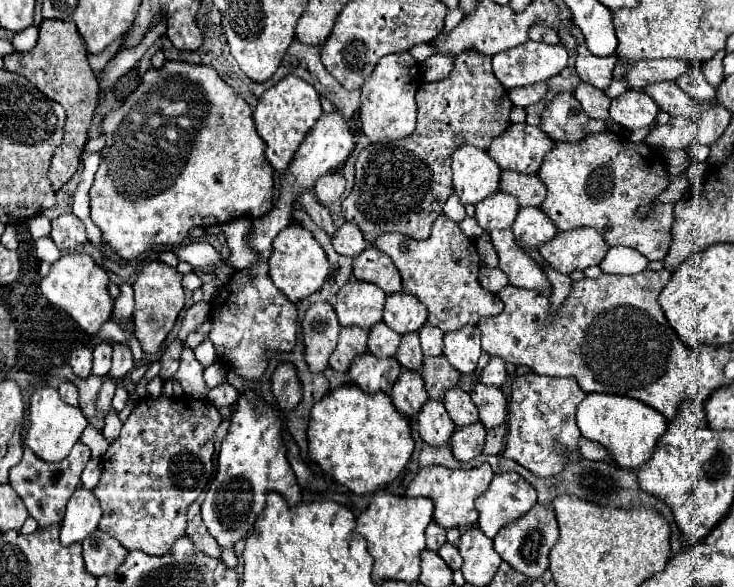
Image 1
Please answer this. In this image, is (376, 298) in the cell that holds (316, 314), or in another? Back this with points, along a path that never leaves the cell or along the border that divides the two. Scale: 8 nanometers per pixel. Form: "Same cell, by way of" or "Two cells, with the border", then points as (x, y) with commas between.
Two cells, with the border (333, 304), (339, 323), (342, 326)

